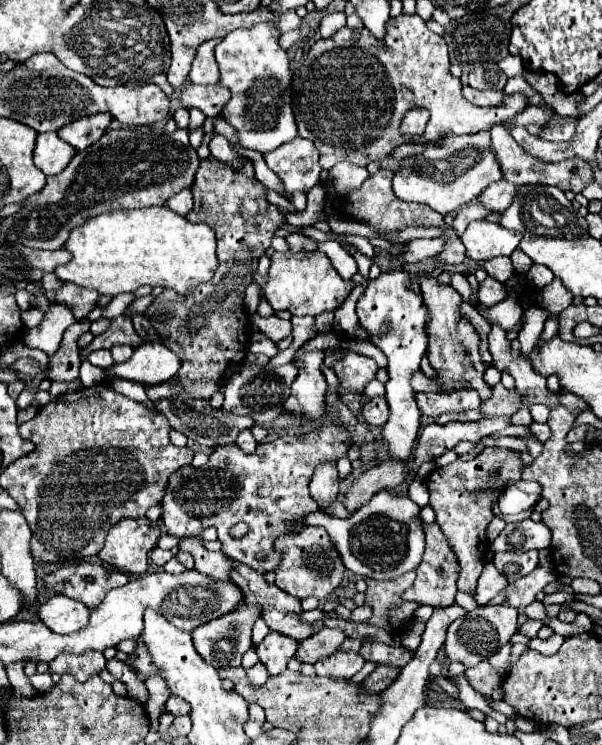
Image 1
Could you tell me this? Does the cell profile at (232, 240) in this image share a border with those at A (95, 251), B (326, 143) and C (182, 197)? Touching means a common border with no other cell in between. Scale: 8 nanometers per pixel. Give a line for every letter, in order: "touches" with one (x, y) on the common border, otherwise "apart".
A: touches (215, 253)
B: apart
C: touches (193, 202)

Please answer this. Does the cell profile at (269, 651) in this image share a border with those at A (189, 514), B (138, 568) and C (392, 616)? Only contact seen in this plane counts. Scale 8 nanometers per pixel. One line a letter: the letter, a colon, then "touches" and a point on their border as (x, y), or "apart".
A: apart
B: apart
C: apart

